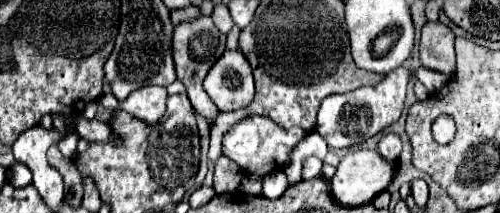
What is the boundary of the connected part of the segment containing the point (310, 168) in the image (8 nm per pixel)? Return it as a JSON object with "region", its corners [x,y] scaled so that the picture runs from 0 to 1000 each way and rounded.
{"region":[[[616,742],[616,751],[608,761],[604,836],[608,836],[608,845],[624,845],[624,836],[640,826],[640,808],[644,808],[644,761],[640,761],[636,742]]]}

